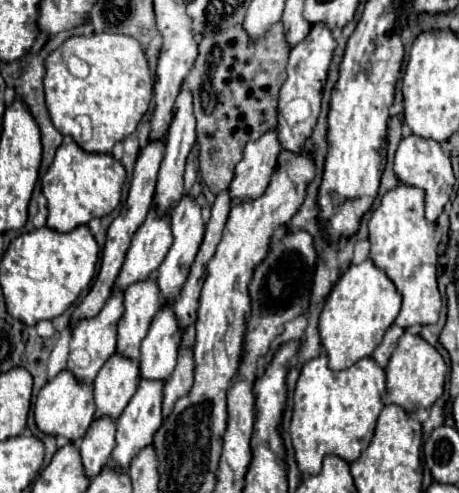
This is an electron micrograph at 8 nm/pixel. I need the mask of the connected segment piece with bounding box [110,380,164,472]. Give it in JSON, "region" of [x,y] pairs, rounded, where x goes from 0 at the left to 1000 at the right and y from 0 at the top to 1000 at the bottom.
{"region":[[[305,771],[305,783],[279,824],[270,828],[266,844],[253,852],[253,909],[244,913],[240,949],[253,957],[275,957],[283,949],[283,937],[296,929],[296,921],[331,901],[336,876],[353,860],[353,775],[331,771]]]}

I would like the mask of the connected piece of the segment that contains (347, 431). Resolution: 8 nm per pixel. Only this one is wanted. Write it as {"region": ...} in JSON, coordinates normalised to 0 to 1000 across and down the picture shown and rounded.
{"region":[[[706,718],[662,738],[641,791],[641,836],[632,856],[641,929],[658,961],[693,961],[715,921],[763,941],[802,909],[815,884],[819,848],[837,828],[819,775],[837,775],[837,751],[824,746],[810,726],[789,726],[741,755],[715,746]]]}

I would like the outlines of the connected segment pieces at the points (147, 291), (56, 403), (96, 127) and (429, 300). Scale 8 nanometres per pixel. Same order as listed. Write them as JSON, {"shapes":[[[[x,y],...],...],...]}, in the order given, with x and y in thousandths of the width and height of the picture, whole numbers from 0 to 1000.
{"shapes":[[[[331,564],[314,576],[288,576],[270,592],[270,641],[257,653],[257,706],[253,714],[270,726],[301,730],[305,694],[322,677],[336,641],[349,629],[349,588]]],[[[135,751],[118,771],[109,771],[87,791],[74,824],[74,856],[87,876],[118,888],[139,888],[144,897],[161,901],[187,880],[200,852],[205,852],[200,779],[166,779],[166,767],[157,763],[157,755]]],[[[200,69],[200,73],[157,73],[135,93],[100,118],[100,154],[96,154],[96,187],[100,215],[113,239],[113,252],[144,276],[157,276],[161,288],[205,312],[235,312],[244,296],[275,276],[283,276],[314,227],[327,215],[336,158],[327,150],[318,114],[305,97],[305,85],[288,73],[244,73],[244,69]]],[[[867,373],[863,385],[837,394],[828,418],[806,438],[802,462],[810,495],[806,527],[841,552],[863,588],[876,596],[876,629],[858,657],[871,665],[950,657],[963,625],[952,580],[954,491],[946,454],[924,442],[924,389],[915,389],[915,381]]]]}

